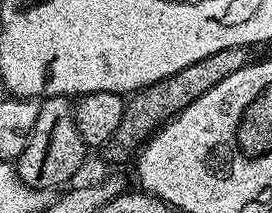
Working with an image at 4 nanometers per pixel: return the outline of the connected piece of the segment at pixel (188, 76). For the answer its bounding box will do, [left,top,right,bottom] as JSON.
[101,48,248,165]

